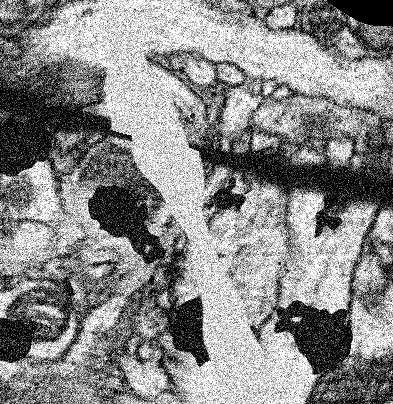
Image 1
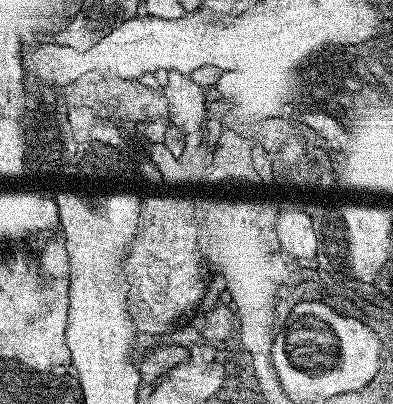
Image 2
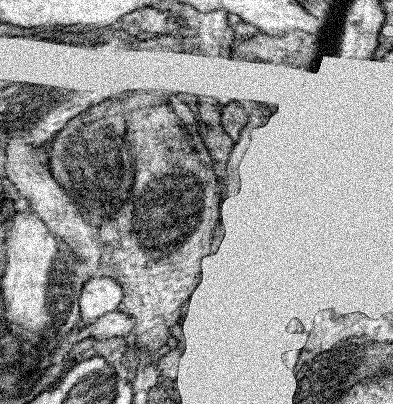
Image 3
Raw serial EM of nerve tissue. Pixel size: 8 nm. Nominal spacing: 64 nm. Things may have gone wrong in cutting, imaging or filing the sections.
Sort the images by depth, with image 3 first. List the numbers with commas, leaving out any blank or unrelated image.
3, 2, 1

